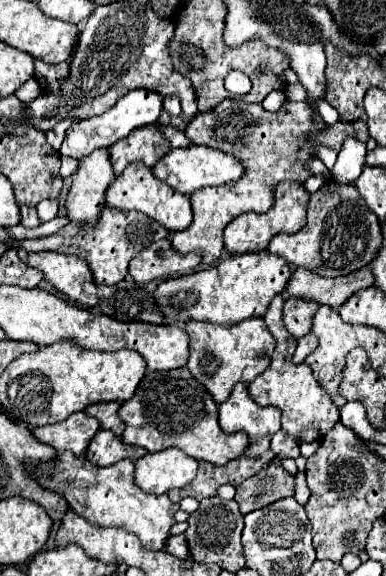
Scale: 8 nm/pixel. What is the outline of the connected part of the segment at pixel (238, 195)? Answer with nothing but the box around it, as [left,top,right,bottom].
[171,100,369,266]

